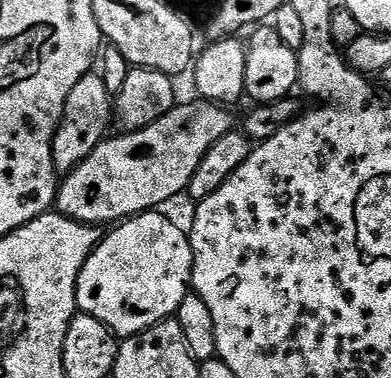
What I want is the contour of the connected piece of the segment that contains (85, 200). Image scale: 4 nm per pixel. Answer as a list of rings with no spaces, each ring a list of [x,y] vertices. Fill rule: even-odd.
[[[177,102],[158,121],[137,131],[120,133],[117,139],[105,138],[82,165],[63,176],[56,192],[55,210],[79,223],[116,225],[145,211],[163,208],[163,203],[175,195],[183,196],[210,145],[234,130],[227,106],[195,102]]]

